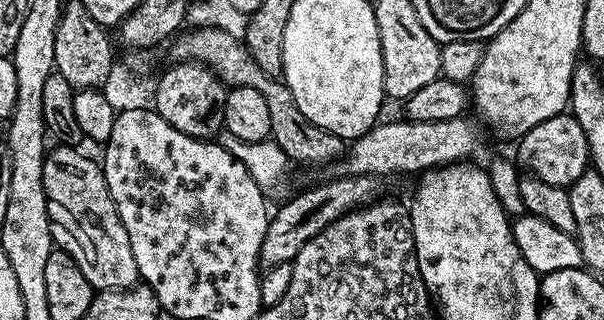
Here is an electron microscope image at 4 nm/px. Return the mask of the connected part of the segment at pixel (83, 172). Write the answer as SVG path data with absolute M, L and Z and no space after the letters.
M66 143L57 147L47 152L42 180L55 246L72 255L80 271L84 271L84 279L96 291L134 288L140 281L136 258L132 255L132 243L128 243L128 231L120 223L116 203L112 203L101 164L74 149L78 147Z

